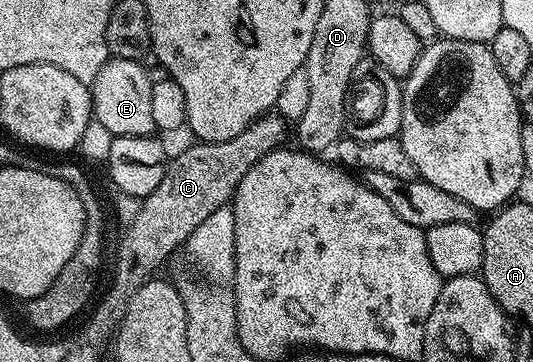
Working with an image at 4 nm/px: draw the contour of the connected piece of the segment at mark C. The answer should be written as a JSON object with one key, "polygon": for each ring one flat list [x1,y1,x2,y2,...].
{"polygon":[[266,113,254,121,249,128,229,141,217,142,194,142,193,146,183,150,174,160,166,164,162,181,158,188,142,200,137,214,126,224,126,229,119,249,117,251,117,263,113,281,107,291,105,299,107,305,103,313,104,317,110,319,113,325,118,324,125,316,125,309,130,303,131,297,135,295,146,279,152,278,156,271,178,247,182,248,191,233,195,231,212,213,222,210,237,191,238,183,246,176,262,157,267,153,278,150,284,143,285,119,278,113]]}

